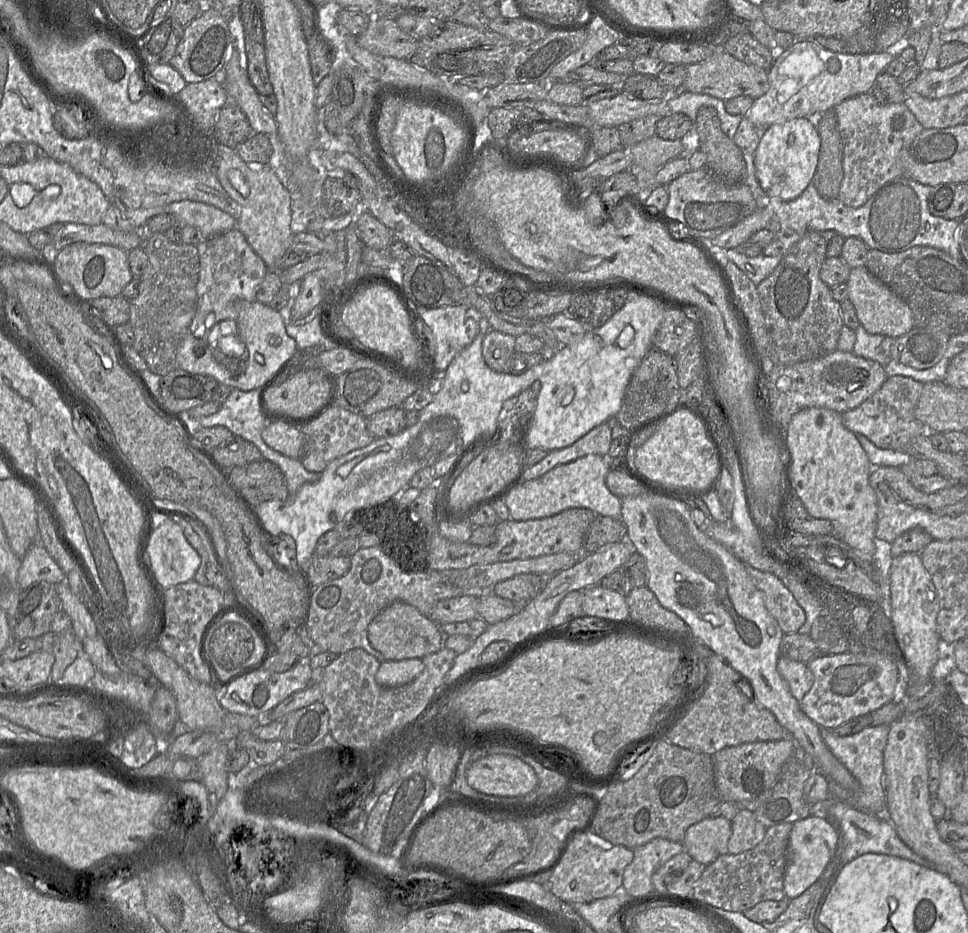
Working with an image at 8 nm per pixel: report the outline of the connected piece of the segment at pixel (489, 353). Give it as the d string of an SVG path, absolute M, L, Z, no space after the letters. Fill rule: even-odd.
M497 330L484 333L482 356L491 369L508 373L508 362L516 352L515 339L515 336Z

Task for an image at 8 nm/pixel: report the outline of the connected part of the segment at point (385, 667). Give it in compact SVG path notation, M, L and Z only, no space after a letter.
M420 658L384 661L380 664L375 680L383 687L399 687L414 680L423 670L424 663Z

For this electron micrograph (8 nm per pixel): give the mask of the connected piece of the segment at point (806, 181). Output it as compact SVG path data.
M808 117L773 124L761 132L754 164L757 180L771 197L791 201L799 197L811 183L818 164L821 139L815 122Z

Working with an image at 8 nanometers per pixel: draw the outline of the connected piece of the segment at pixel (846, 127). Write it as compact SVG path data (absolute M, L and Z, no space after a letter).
M871 93L848 98L834 109L843 144L844 175L839 200L849 207L858 208L885 183L903 176L900 154L924 127L903 102L881 105Z

